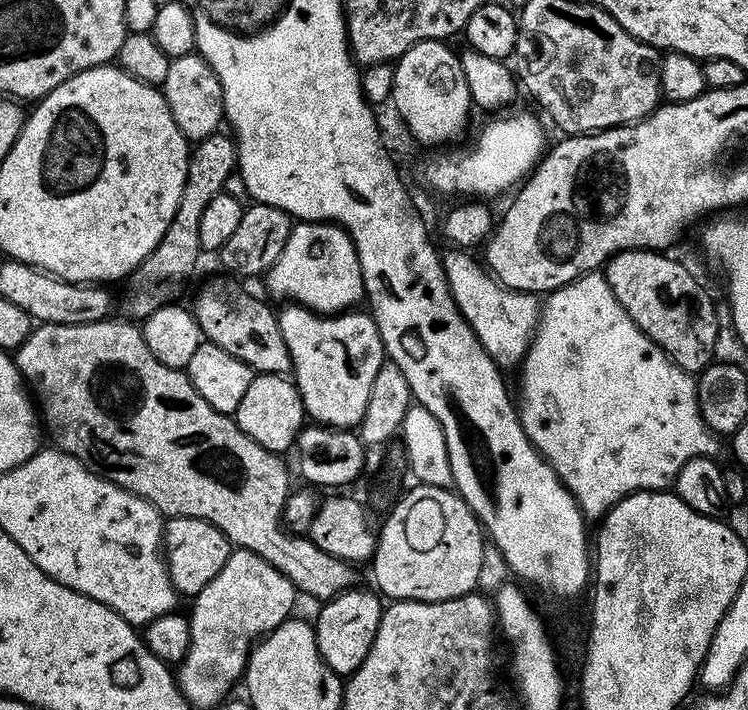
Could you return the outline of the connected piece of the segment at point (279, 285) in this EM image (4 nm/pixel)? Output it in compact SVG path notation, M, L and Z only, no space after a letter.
M300 222L293 227L290 238L286 242L286 246L282 250L282 254L278 254L278 262L274 262L274 266L270 266L266 273L266 279L268 279L268 292L273 296L271 299L284 300L280 302L292 301L300 305L301 308L309 308L312 312L319 312L321 314L339 314L341 312L347 312L353 307L352 304L356 300L356 292L358 296L358 265L356 262L356 247L352 241L351 236L344 231L338 224L331 222Z

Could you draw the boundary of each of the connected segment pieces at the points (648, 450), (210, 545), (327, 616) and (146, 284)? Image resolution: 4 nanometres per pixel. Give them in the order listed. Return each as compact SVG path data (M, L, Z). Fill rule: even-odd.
M603 271L587 272L585 276L580 276L574 282L556 288L543 297L540 321L536 323L536 333L532 335L532 341L528 344L528 352L522 361L523 368L524 373L520 376L518 411L520 424L526 430L526 438L530 438L532 445L544 456L544 461L555 470L589 521L599 521L624 496L635 492L667 489L675 481L678 470L682 470L682 466L686 466L690 458L717 455L718 437L706 426L700 413L693 373L683 372L676 363L668 359L667 354L632 321L630 314L622 310L618 298L614 298L614 290L610 290L606 282Z
M173 516L164 525L162 555L168 566L168 577L181 597L195 598L206 585L226 566L228 556L234 550L228 543L228 535L209 520Z
M357 586L349 588L347 592L340 592L319 605L320 613L314 619L316 645L326 666L330 666L330 670L334 670L341 678L351 676L358 670L358 666L362 666L362 662L366 662L374 634L378 634L385 605L380 604L381 597L375 591L372 592L367 592L363 586Z
M217 134L195 141L188 154L186 186L182 186L178 210L170 226L166 226L162 242L158 242L156 249L136 267L130 277L132 285L124 292L124 308L133 321L142 322L147 316L154 314L154 310L181 299L180 291L183 290L184 283L191 278L200 256L202 257L202 249L198 242L198 225L202 223L206 202L225 191L227 184L224 183L227 182L228 175L231 172L233 175L236 171L236 141L231 135Z

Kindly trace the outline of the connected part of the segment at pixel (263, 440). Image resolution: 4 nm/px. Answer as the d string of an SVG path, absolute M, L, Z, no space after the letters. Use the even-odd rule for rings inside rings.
M256 374L253 375L242 402L238 402L234 419L243 432L254 438L254 442L258 442L258 446L277 454L284 454L287 448L291 449L295 445L300 429L305 427L306 413L300 391L288 376Z

